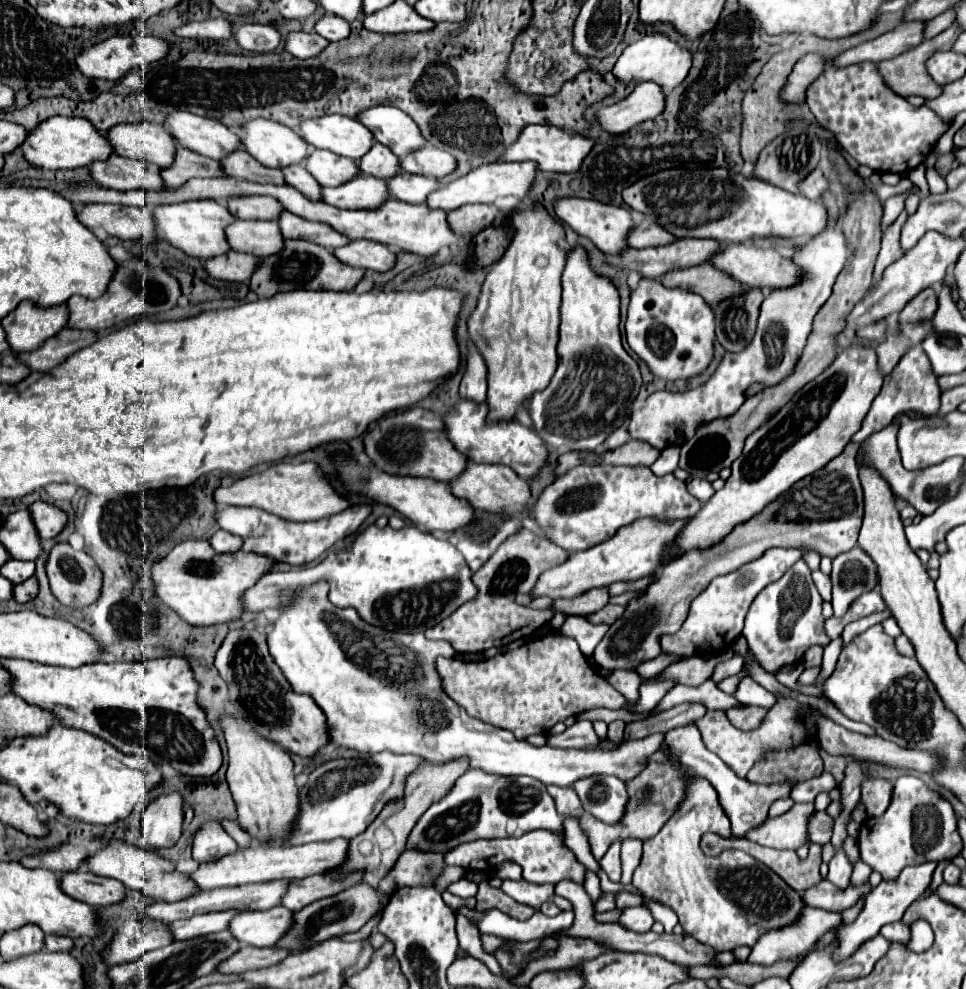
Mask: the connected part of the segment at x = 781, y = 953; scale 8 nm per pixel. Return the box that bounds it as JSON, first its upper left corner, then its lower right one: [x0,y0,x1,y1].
[747,908,841,966]

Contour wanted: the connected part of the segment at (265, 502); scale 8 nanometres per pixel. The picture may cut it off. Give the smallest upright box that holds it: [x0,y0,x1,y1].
[215,462,349,522]

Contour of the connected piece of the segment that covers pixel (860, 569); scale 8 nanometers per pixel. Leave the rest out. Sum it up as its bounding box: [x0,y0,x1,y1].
[833,548,877,616]

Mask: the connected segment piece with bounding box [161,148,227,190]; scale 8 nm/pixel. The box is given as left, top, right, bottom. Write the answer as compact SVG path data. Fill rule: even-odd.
M179 148L175 164L161 170L161 176L165 180L165 186L169 190L175 190L187 184L191 178L225 178L227 174L223 172L223 164L219 164L219 160L211 160L193 150Z

